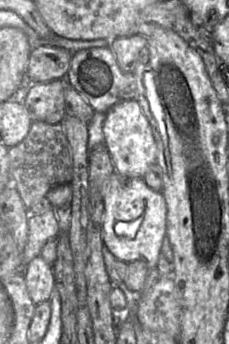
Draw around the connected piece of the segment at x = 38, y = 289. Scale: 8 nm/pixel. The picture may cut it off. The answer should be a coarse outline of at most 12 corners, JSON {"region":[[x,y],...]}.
{"region":[[40,255],[23,274],[34,304],[49,301],[52,266]]}

